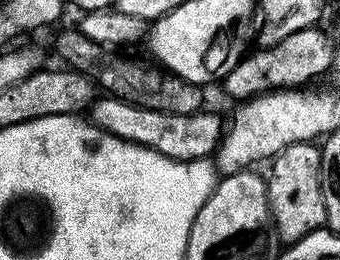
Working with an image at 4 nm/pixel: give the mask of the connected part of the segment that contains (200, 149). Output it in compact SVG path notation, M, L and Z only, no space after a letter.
M99 98L89 108L88 115L95 125L112 133L116 137L126 139L130 143L139 143L141 147L150 147L169 159L179 159L182 163L191 163L194 159L205 159L213 156L219 139L224 134L224 123L218 115L209 109L192 112L191 115L153 111L152 108L139 106L134 101L121 103L118 99Z

